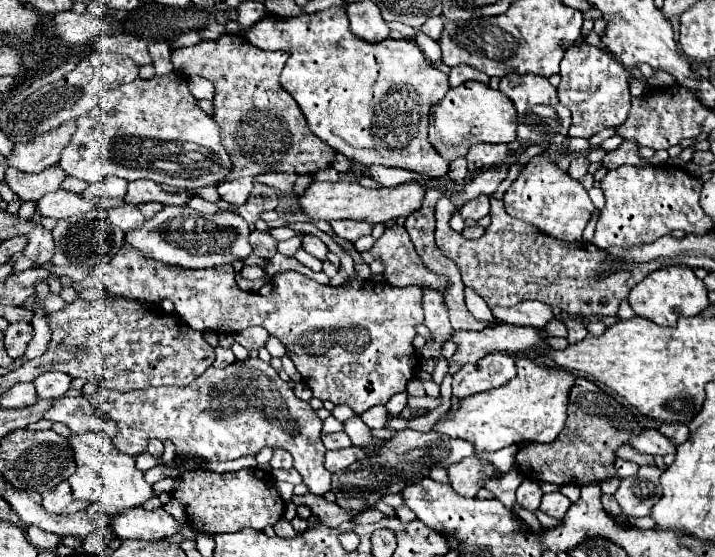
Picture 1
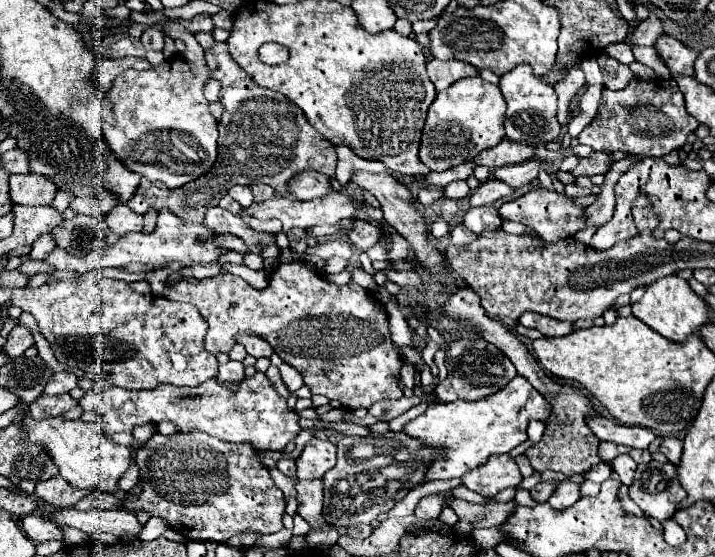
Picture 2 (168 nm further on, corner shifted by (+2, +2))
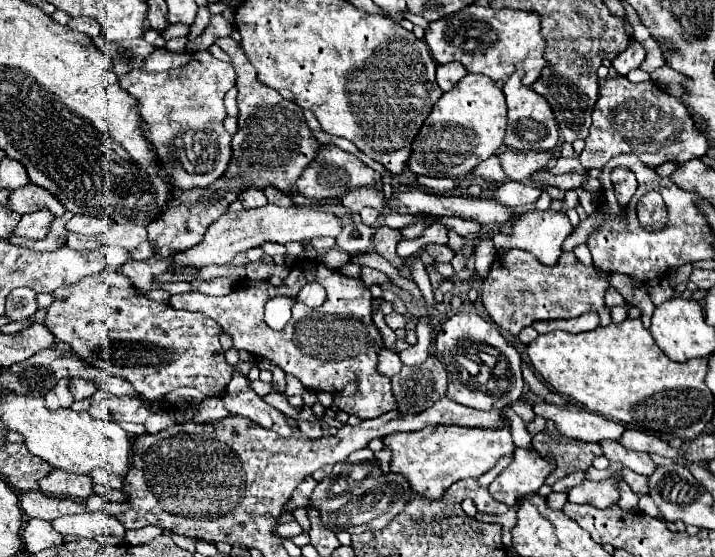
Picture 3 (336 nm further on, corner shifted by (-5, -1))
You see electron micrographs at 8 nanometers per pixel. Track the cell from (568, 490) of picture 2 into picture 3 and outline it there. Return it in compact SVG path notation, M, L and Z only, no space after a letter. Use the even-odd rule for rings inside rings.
M615 472L611 478L601 482L585 480L569 492L569 502L575 504L591 504L595 508L607 508L611 502L619 502L617 484L623 480L623 472Z

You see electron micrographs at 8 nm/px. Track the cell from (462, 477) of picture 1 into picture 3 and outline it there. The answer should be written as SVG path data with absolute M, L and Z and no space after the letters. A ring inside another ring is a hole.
M517 448L511 466L495 478L495 482L489 486L489 492L495 500L513 506L519 496L537 492L553 470L555 460L541 458L541 454L535 448Z

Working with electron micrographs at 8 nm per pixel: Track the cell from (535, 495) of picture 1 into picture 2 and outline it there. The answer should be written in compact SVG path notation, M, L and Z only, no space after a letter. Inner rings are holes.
M538 483L534 489L530 489L530 495L536 503L546 503L546 499L552 495L556 489L556 483Z

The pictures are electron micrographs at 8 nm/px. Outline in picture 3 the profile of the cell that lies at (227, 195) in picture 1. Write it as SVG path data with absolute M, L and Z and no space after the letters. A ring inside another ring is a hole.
M253 186L247 188L247 190L243 190L241 196L239 196L239 200L241 200L243 208L261 208L261 206L267 204L267 198L265 198L263 190L253 188Z

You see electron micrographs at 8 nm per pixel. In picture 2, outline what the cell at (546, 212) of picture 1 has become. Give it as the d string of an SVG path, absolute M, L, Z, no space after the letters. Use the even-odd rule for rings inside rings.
M536 185L536 189L524 193L522 197L518 199L512 199L512 201L506 201L500 205L500 217L504 219L512 219L512 221L520 221L528 227L532 227L544 241L548 243L556 243L560 239L568 239L568 237L574 237L580 229L586 227L586 209L576 205L574 197L568 197L568 195L560 195L556 191L548 191L548 189L542 189L540 185Z

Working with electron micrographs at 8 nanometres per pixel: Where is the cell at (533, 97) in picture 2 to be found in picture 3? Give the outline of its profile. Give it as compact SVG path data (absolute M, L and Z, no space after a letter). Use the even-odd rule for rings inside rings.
M515 72L503 84L503 94L505 94L505 100L507 100L507 112L509 112L507 132L505 132L503 144L509 150L517 150L517 152L553 150L559 142L559 128L555 124L553 112L551 112L551 108L549 108L549 104L543 96L535 94L531 88L521 84L521 76L523 76L521 72Z

